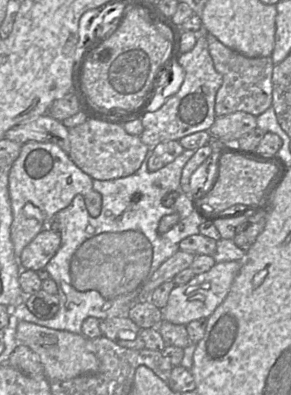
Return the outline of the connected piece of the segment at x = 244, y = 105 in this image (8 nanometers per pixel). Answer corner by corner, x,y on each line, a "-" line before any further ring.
206,35
214,67
222,76
222,85
215,98
215,115
222,117
234,112
247,112
255,117
272,106
272,73
275,66
271,56
248,58
222,44
215,36

